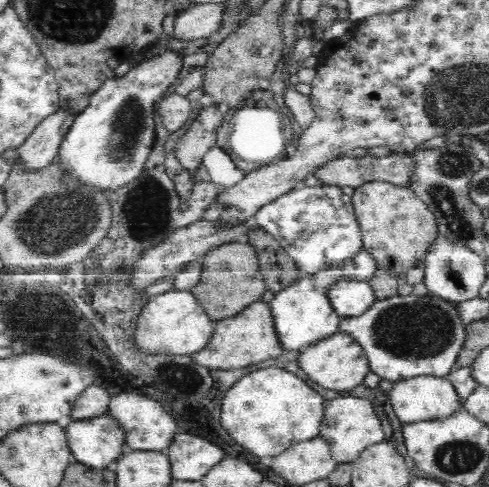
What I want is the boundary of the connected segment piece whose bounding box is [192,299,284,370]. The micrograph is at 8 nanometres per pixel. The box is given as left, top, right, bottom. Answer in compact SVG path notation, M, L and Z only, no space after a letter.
M261 299L249 304L238 315L217 321L212 340L208 342L206 348L194 352L192 360L196 360L196 364L200 366L232 370L232 368L248 367L269 358L277 358L283 351L283 347L276 333L271 305Z

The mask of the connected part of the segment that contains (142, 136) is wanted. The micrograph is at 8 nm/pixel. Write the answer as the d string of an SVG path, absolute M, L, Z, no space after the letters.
M183 48L164 51L157 57L134 65L125 75L111 75L93 92L88 106L74 119L60 143L56 161L75 180L105 193L123 188L140 176L156 141L154 106L182 68Z

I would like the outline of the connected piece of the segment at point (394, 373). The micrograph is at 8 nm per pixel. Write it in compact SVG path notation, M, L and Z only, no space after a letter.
M426 293L423 296L410 294L407 296L391 296L377 300L362 315L342 318L339 332L346 332L363 348L369 367L374 374L392 383L402 379L414 379L417 376L446 377L454 369L460 349L466 342L467 325L459 315L456 302L444 300L439 296Z

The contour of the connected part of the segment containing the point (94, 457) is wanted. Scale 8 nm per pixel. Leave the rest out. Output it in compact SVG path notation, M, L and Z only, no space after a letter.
M108 412L94 418L72 420L65 428L73 461L90 468L104 468L127 451L124 430Z

